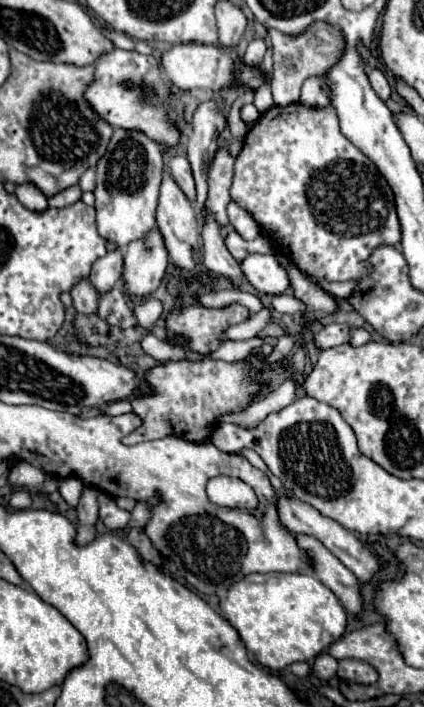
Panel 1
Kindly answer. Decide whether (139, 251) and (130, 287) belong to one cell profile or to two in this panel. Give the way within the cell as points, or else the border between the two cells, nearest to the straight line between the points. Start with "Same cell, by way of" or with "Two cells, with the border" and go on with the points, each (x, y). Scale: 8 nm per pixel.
Same cell, by way of (131, 278)

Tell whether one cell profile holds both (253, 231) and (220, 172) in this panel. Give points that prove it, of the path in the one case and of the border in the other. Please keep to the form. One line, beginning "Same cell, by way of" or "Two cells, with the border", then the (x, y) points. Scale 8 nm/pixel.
Two cells, with the border (230, 224), (229, 216), (227, 213), (227, 205), (232, 200)

